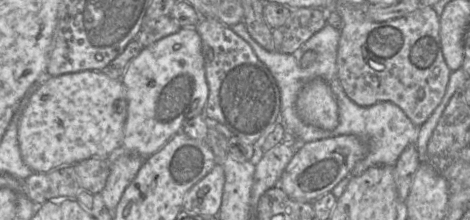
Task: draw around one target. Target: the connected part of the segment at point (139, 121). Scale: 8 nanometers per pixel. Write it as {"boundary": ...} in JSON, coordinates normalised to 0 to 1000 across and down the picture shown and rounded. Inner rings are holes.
{"boundary":[[[391,123],[306,218],[253,359],[266,395],[272,468],[260,668],[315,714],[385,600],[400,541],[434,518],[445,395],[430,191],[415,123]]]}

